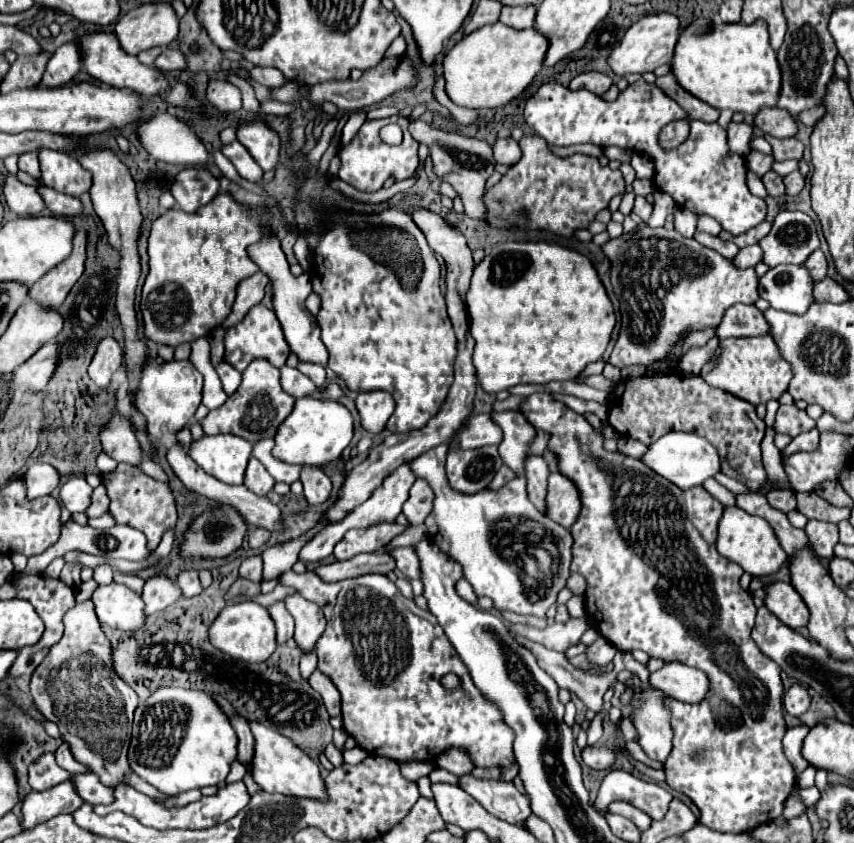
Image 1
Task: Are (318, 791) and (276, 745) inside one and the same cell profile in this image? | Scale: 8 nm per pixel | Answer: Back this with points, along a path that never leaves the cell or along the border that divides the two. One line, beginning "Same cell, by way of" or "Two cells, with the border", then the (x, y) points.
Same cell, by way of (295, 770)

